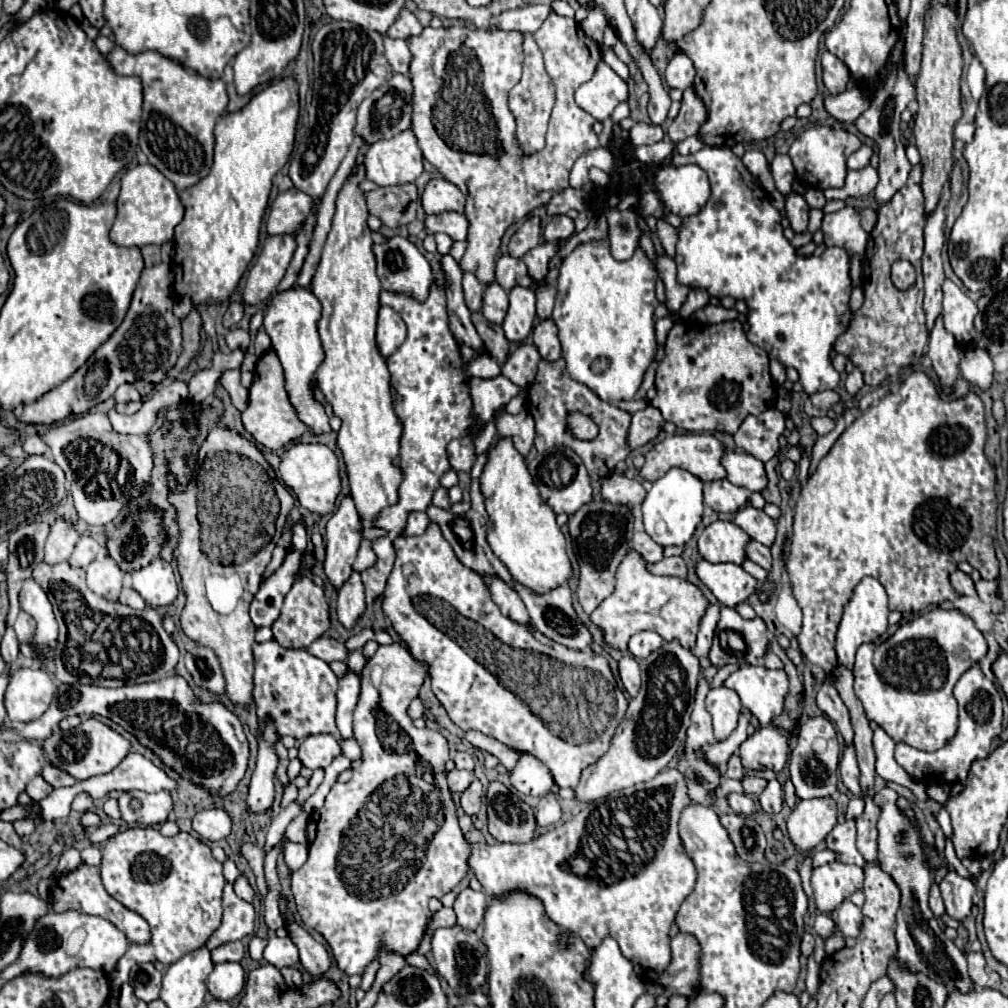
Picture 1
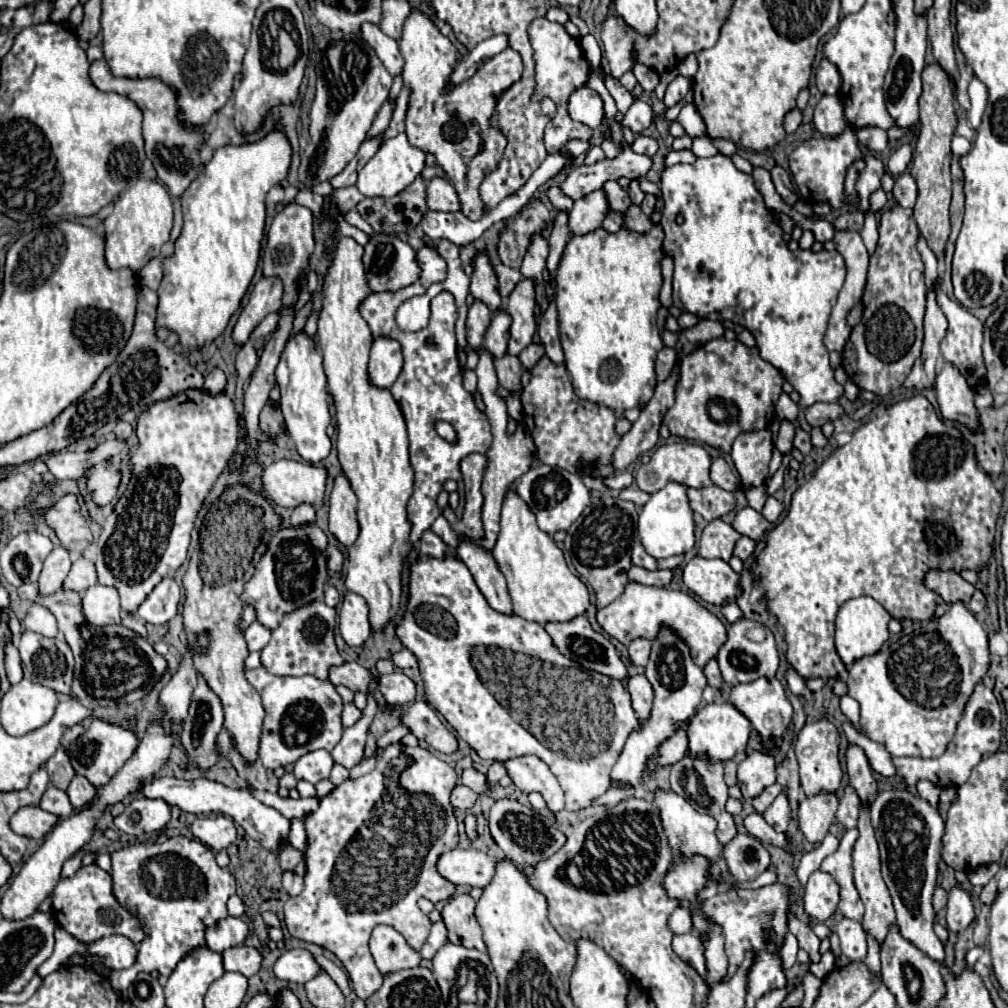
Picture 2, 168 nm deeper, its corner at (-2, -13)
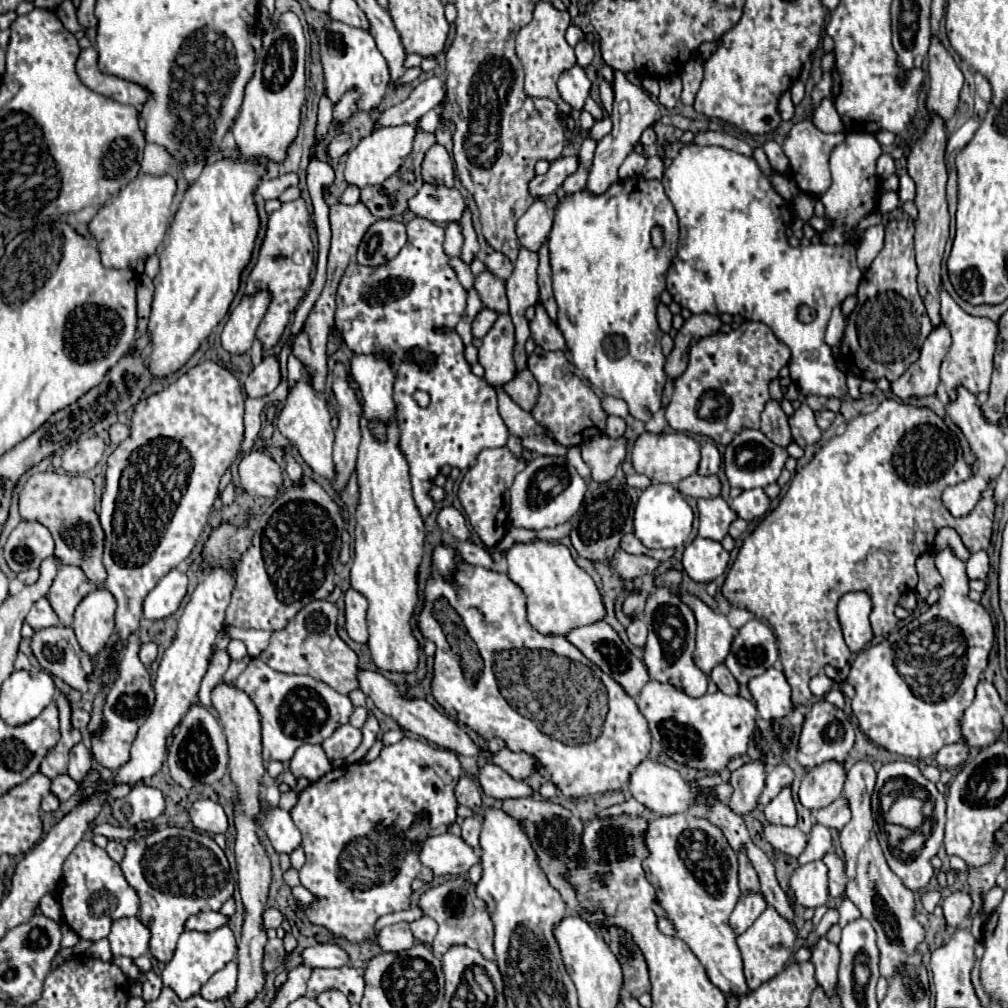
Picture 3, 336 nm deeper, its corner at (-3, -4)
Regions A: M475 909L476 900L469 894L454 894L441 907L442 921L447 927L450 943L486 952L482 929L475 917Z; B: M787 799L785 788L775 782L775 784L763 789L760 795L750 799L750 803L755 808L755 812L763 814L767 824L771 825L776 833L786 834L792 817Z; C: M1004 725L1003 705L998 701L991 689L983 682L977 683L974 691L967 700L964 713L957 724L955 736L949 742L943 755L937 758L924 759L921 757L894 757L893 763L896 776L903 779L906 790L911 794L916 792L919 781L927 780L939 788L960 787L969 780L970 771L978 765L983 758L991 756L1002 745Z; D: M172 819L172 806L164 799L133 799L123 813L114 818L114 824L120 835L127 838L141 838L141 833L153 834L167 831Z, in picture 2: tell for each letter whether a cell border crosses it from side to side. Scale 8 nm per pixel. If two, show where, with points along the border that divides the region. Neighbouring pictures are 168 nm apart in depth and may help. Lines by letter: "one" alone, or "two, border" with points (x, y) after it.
A: one
B: two, border (784, 791), (771, 802), (761, 813)
C: one
D: one

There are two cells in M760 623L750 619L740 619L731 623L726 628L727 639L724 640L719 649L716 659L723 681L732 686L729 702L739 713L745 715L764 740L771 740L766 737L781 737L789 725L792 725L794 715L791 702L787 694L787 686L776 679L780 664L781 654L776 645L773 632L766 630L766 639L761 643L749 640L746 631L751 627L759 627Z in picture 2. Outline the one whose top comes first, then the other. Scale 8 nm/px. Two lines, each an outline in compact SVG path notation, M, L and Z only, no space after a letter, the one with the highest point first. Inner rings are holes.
M740 619L736 623L731 623L726 628L727 639L724 640L722 647L719 649L716 659L720 669L723 681L728 685L740 685L743 683L751 683L760 678L772 679L776 677L780 664L781 654L777 655L780 650L776 645L773 632L766 630L766 639L761 643L749 640L746 637L746 631L751 627L759 627L760 623L750 619Z
M776 677L772 679L760 678L751 683L734 685L729 695L729 702L739 713L745 715L764 740L771 740L766 737L781 737L789 725L792 725L792 716L794 715L791 702L787 694L787 686L780 683Z

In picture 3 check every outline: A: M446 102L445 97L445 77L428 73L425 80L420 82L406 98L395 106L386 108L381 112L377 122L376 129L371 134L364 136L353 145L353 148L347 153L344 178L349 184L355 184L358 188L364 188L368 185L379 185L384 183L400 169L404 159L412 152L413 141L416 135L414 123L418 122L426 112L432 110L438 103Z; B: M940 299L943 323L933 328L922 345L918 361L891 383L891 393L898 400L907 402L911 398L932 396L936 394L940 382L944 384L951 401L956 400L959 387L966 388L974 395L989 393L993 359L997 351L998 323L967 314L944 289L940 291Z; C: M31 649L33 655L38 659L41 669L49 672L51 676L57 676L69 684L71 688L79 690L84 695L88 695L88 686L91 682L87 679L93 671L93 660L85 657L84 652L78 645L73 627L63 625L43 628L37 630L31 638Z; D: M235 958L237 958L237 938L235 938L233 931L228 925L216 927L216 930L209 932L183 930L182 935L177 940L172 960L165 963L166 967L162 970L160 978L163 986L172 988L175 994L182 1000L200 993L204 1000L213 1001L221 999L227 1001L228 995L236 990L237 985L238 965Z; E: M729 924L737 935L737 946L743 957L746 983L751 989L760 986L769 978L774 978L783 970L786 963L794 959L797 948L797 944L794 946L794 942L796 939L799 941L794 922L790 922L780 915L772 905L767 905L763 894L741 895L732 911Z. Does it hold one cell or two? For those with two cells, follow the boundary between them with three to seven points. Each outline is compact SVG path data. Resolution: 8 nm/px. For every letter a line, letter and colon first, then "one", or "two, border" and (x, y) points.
A: two, border (412, 125), (402, 123), (376, 128)
B: two, border (944, 323), (950, 334), (951, 343), (946, 357), (940, 364), (939, 377), (941, 381)
C: one
D: two, border (234, 960), (228, 961), (218, 969), (199, 988), (199, 992)
E: two, border (767, 905), (753, 922), (737, 935)

